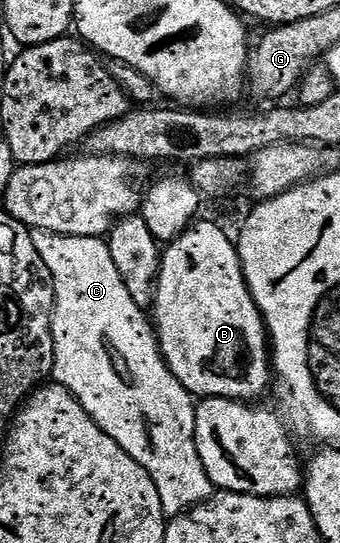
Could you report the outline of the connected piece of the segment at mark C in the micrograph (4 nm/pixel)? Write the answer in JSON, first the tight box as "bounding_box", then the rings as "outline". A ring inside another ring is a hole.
{"bounding_box":[30,231,216,518],"outline":[[[31,231],[30,237],[36,246],[36,250],[40,250],[40,258],[44,258],[44,266],[48,266],[48,270],[54,279],[53,379],[78,399],[80,406],[84,406],[84,410],[94,419],[96,426],[100,426],[100,430],[104,430],[104,434],[108,434],[108,438],[112,438],[133,460],[140,462],[140,466],[144,466],[144,470],[148,470],[152,482],[156,482],[156,490],[160,494],[162,509],[168,518],[180,516],[196,507],[197,504],[203,504],[205,500],[215,495],[216,489],[213,482],[208,478],[208,470],[204,470],[204,462],[200,462],[200,450],[196,446],[196,438],[194,437],[196,430],[195,397],[176,379],[172,370],[166,364],[155,329],[152,327],[147,313],[140,306],[136,306],[136,302],[132,302],[132,294],[128,294],[128,286],[124,286],[124,282],[120,278],[120,270],[116,270],[116,262],[112,262],[109,243],[97,236],[61,236],[51,232]]]}

